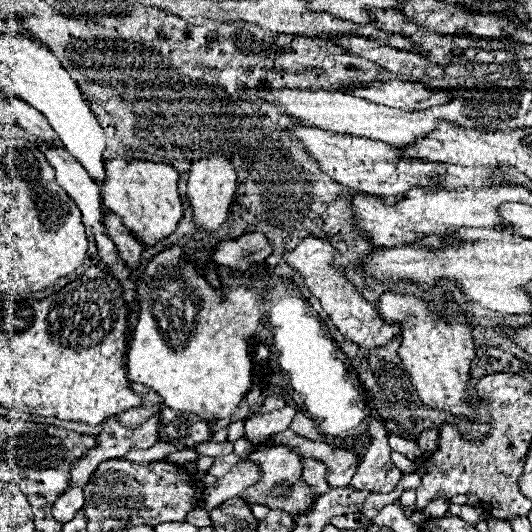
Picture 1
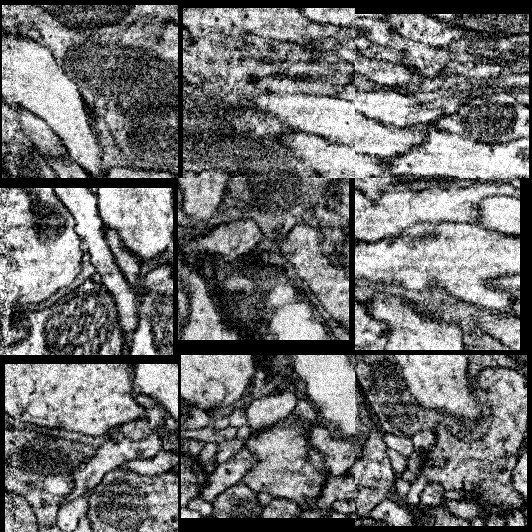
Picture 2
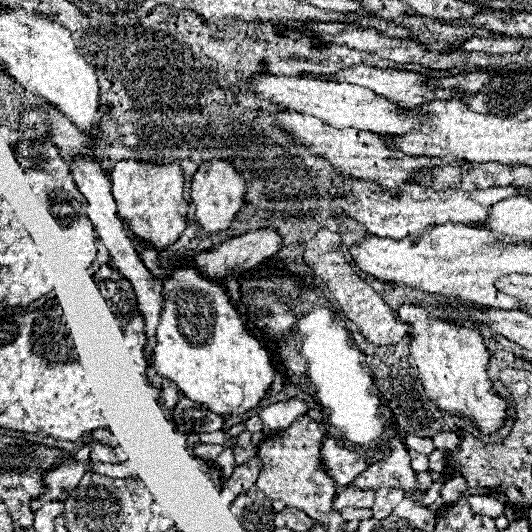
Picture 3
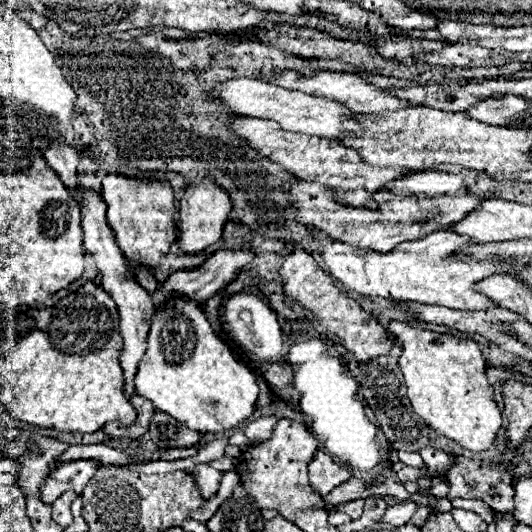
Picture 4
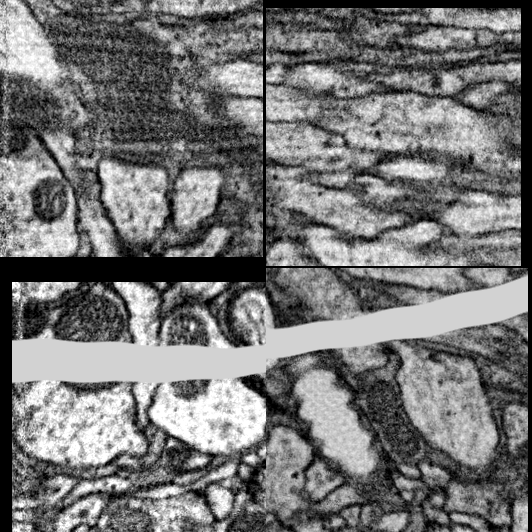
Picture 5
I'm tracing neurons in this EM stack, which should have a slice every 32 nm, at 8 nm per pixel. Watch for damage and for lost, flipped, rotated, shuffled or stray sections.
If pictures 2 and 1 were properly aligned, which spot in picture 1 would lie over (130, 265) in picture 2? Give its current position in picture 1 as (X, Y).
(134, 255)

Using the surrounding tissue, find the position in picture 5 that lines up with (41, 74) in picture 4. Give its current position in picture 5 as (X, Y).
(36, 51)

